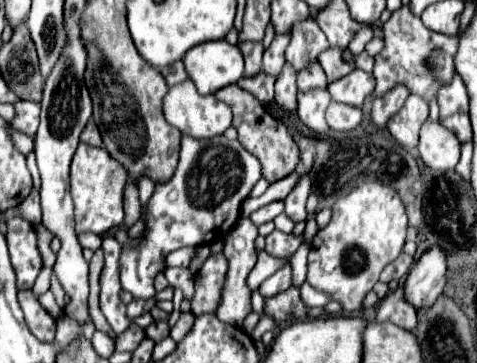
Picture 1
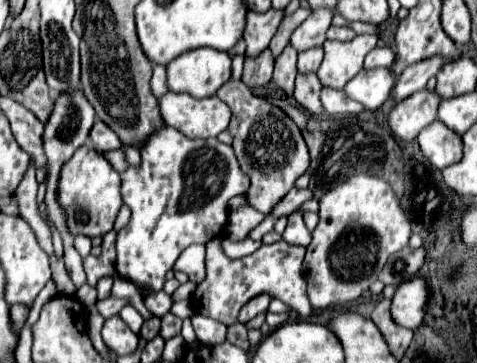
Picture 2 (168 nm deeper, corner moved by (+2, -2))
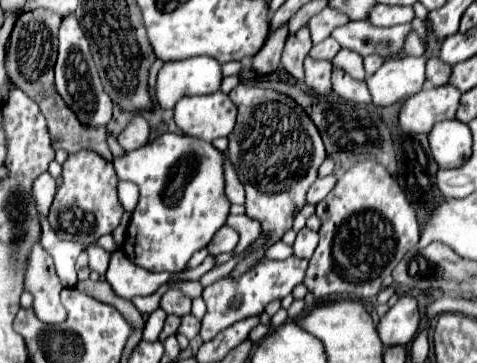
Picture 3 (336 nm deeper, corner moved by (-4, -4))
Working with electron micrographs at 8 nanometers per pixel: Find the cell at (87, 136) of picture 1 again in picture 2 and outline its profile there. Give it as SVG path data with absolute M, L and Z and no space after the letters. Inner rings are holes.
M100 120L94 122L88 140L98 152L110 152L110 150L120 148L120 140L116 138L116 134L112 134L112 130L108 126L104 126L104 122L100 122Z

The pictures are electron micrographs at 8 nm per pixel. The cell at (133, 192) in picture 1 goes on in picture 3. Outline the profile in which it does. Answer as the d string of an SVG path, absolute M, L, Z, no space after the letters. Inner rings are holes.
M32 10L18 18L12 30L10 38L10 52L6 56L6 72L12 78L14 86L24 90L32 100L40 106L46 122L48 132L52 136L52 148L54 150L66 150L68 154L78 150L94 150L96 154L104 156L106 160L112 160L112 154L106 144L106 128L82 128L78 124L78 118L70 108L64 104L64 100L58 96L54 86L54 62L58 56L58 28L60 28L62 16L58 16L52 10Z

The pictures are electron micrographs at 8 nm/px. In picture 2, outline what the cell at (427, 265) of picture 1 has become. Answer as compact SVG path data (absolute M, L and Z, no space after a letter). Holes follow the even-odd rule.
M414 276L406 282L402 282L396 288L396 294L392 298L392 318L400 326L408 326L416 330L416 326L422 324L426 308L428 308L428 284L424 278Z

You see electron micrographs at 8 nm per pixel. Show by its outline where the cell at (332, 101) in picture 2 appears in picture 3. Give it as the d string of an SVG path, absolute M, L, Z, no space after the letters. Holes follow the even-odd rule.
M334 68L334 74L332 74L332 90L340 98L344 98L348 102L358 102L358 104L370 104L372 102L370 92L368 92L368 86L366 86L366 80L356 80L356 78L348 76L340 68Z

